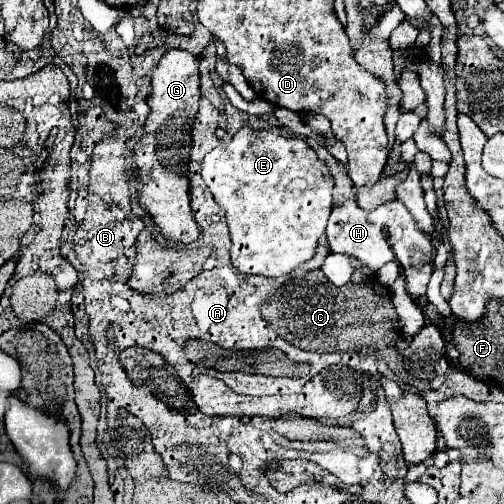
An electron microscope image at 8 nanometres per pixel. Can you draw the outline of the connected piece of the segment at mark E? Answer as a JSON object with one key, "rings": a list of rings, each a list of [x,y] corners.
{"rings":[[[243,126],[229,140],[215,146],[201,164],[201,176],[215,196],[217,204],[225,210],[227,226],[231,230],[231,262],[243,274],[261,274],[277,278],[293,272],[299,264],[309,262],[315,254],[319,238],[333,208],[333,176],[315,150],[297,138],[285,138],[271,130],[255,130]]]}

